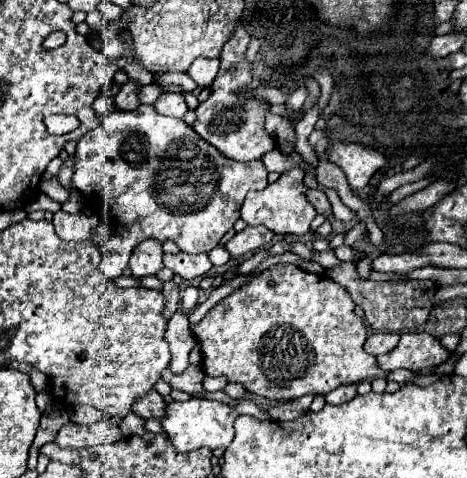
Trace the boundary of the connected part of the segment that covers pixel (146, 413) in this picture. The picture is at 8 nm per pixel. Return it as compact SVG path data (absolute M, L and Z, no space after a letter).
M151 390L145 396L135 398L135 404L131 406L131 410L145 420L149 420L149 418L159 420L159 416L163 416L163 404L165 404L165 400L159 396L159 392Z

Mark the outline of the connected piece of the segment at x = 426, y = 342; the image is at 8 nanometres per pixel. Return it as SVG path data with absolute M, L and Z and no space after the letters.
M401 334L399 344L383 354L377 356L377 366L385 372L405 368L405 370L423 370L429 366L437 366L449 358L449 352L439 344L437 338L431 334Z

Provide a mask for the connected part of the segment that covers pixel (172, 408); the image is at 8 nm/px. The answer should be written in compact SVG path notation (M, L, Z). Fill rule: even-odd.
M191 398L187 402L169 402L165 408L165 416L161 418L161 426L167 432L169 440L175 444L175 448L179 448L179 452L191 452L195 448L227 448L227 444L231 444L231 436L235 434L233 430L233 422L239 414L249 414L260 420L271 420L270 416L261 408L257 408L253 402L249 400L239 400L235 408L223 404L223 402L215 402L215 400L205 400L205 398Z

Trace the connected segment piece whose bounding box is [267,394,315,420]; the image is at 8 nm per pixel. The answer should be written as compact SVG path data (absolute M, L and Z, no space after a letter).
M307 394L307 396L301 396L301 398L297 398L297 400L289 400L289 402L285 402L285 404L279 404L279 406L275 406L275 408L267 410L267 412L271 414L273 420L293 420L293 418L297 418L297 416L301 416L303 412L309 410L313 398L315 398L315 394Z

